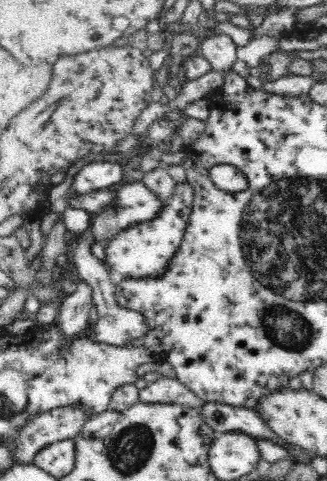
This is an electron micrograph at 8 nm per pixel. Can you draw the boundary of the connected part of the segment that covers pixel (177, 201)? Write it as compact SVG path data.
M187 182L178 183L174 194L165 203L163 211L160 211L154 219L126 228L114 236L114 239L106 247L106 265L116 278L155 278L162 275L168 269L171 260L176 257L178 247L182 244L185 229L188 226L189 218L193 211L194 199L194 189Z

